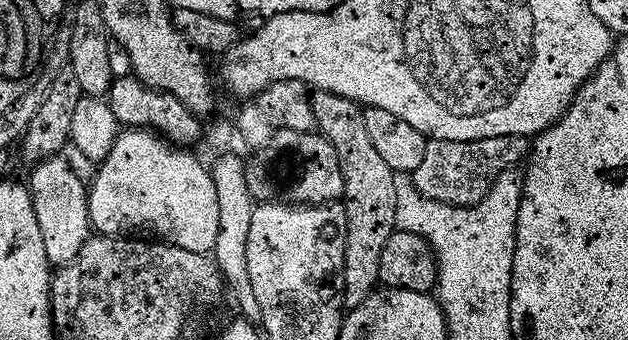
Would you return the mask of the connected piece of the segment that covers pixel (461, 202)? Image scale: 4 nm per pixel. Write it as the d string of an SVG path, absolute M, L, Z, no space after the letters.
M520 134L488 136L467 142L436 138L427 141L424 160L420 160L420 165L415 168L412 181L414 187L426 198L453 206L465 206L471 196L478 196L489 190L500 172L517 167L517 162L521 163L527 154L527 139Z

